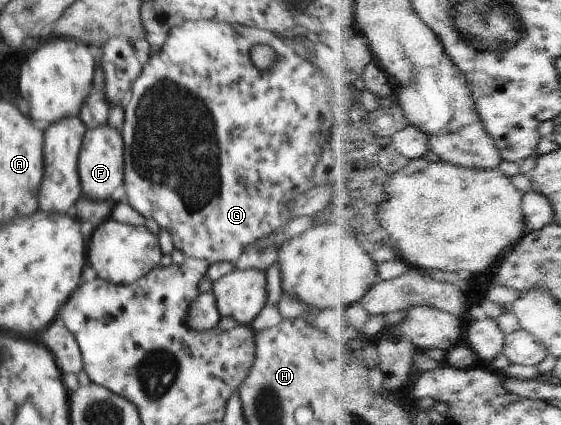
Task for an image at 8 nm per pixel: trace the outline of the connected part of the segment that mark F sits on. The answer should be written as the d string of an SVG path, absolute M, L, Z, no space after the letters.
M109 124L99 125L95 129L86 129L77 164L82 196L91 201L111 200L115 190L124 185L125 157L124 143L120 131L113 129Z

